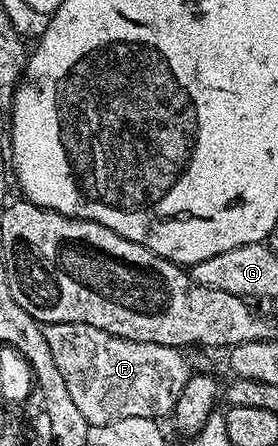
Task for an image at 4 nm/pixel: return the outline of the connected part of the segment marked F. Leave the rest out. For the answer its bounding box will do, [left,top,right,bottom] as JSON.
[41,322,191,426]

